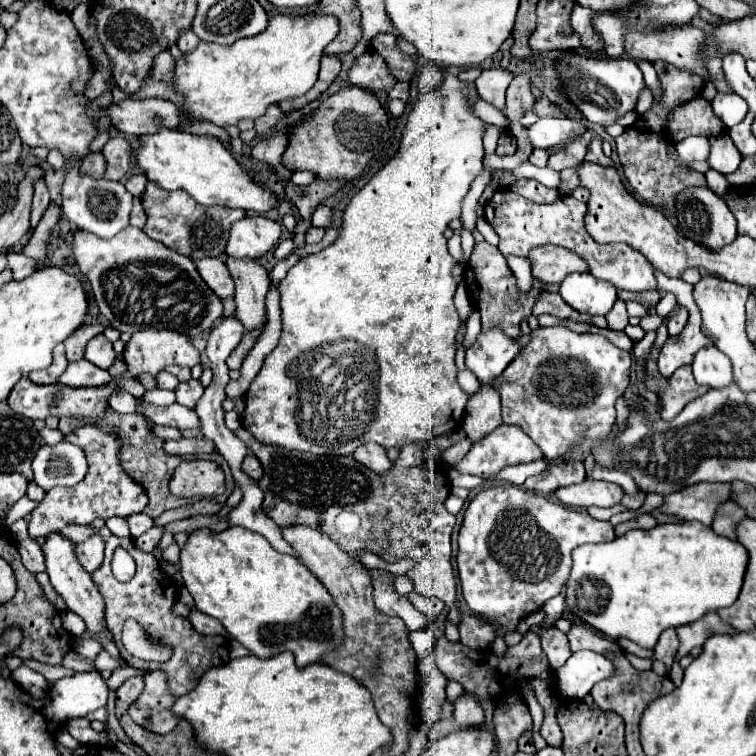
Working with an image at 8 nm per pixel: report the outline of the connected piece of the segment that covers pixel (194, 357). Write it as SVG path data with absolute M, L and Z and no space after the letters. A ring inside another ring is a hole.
M143 329L131 335L131 341L125 347L125 363L127 363L127 377L137 377L139 373L153 373L157 375L159 369L165 369L167 365L185 365L195 367L201 363L199 351L193 347L189 337L183 333L167 331L167 329Z

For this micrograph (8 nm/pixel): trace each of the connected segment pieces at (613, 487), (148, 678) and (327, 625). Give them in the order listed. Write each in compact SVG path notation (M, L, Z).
M583 481L579 485L563 487L555 491L555 497L569 507L587 509L591 505L597 507L611 507L623 499L625 491L617 483L609 481Z
M151 671L145 675L145 689L139 701L131 705L129 713L137 725L165 735L179 723L179 717L171 711L175 701L177 697L169 689L167 675L163 671Z
M229 527L219 533L211 529L195 529L181 547L179 571L187 591L195 599L197 609L209 617L219 619L233 639L237 639L261 659L291 651L297 659L297 665L305 667L309 663L317 663L323 653L333 651L343 641L341 611L333 605L333 597L327 593L321 581L295 557L275 551L271 543L259 533L243 527Z

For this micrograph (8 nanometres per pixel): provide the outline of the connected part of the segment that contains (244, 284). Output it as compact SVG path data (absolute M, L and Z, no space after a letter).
M225 255L231 277L235 279L235 319L241 321L247 333L263 331L265 317L265 295L269 291L269 273L257 261L231 261Z

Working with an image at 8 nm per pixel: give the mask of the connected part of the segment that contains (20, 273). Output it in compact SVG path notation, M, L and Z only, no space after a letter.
M9 253L7 259L9 259L9 267L11 267L15 281L23 281L25 277L29 277L35 271L35 261L25 257L23 253Z

